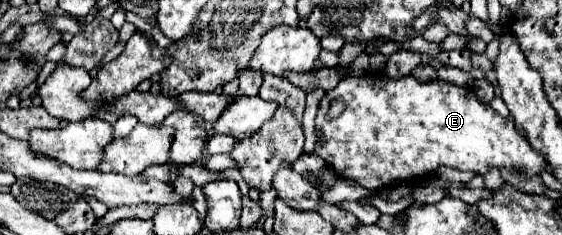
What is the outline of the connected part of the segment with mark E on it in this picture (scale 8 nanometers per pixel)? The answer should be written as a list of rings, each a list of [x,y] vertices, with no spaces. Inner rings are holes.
[[[366,71],[362,77],[346,75],[334,89],[326,91],[320,101],[316,131],[320,133],[316,141],[314,153],[320,155],[330,169],[334,169],[340,177],[350,179],[366,189],[380,189],[390,185],[392,181],[416,179],[420,175],[434,173],[440,165],[454,167],[460,171],[484,173],[488,167],[508,167],[520,171],[524,177],[532,177],[546,169],[546,161],[540,153],[536,153],[526,137],[516,131],[514,119],[500,117],[492,107],[480,103],[470,87],[458,87],[446,81],[430,81],[422,83],[416,77],[388,79],[384,73]],[[332,99],[344,99],[346,109],[338,119],[328,119],[328,107]]]

